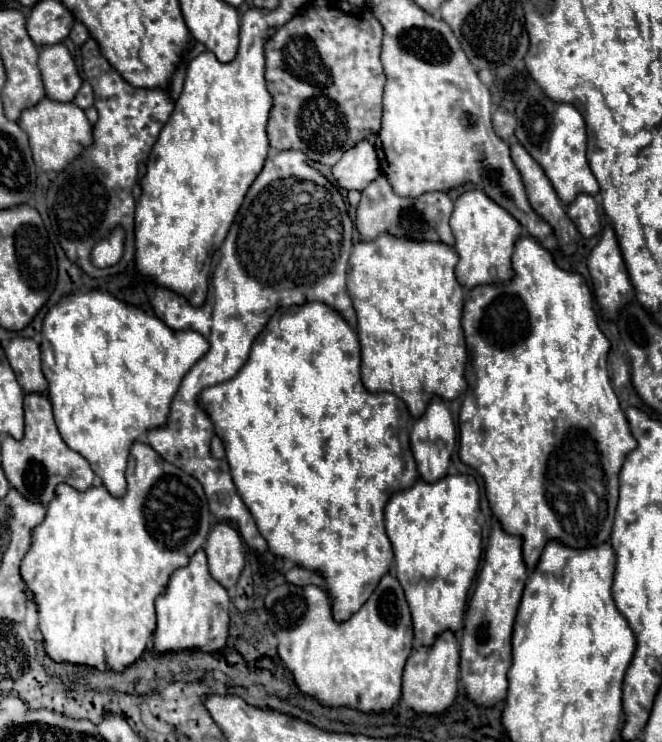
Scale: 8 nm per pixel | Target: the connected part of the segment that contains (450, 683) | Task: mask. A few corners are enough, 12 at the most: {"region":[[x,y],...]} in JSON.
{"region":[[443,632],[403,672],[403,702],[445,712],[457,694],[459,644]]}

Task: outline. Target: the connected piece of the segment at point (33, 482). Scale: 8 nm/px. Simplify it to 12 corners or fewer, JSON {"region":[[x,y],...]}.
{"region":[[45,394],[25,396],[25,436],[1,440],[9,484],[47,506],[55,486],[93,486]]}

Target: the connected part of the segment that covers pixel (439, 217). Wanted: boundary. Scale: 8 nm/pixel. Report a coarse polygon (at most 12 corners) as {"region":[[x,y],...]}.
{"region":[[381,174],[357,206],[361,242],[383,232],[453,246],[445,192],[397,196]]}

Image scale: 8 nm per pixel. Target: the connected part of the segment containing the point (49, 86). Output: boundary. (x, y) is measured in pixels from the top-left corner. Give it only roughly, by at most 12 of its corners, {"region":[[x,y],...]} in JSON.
{"region":[[65,44],[41,48],[45,94],[73,102],[81,88]]}

